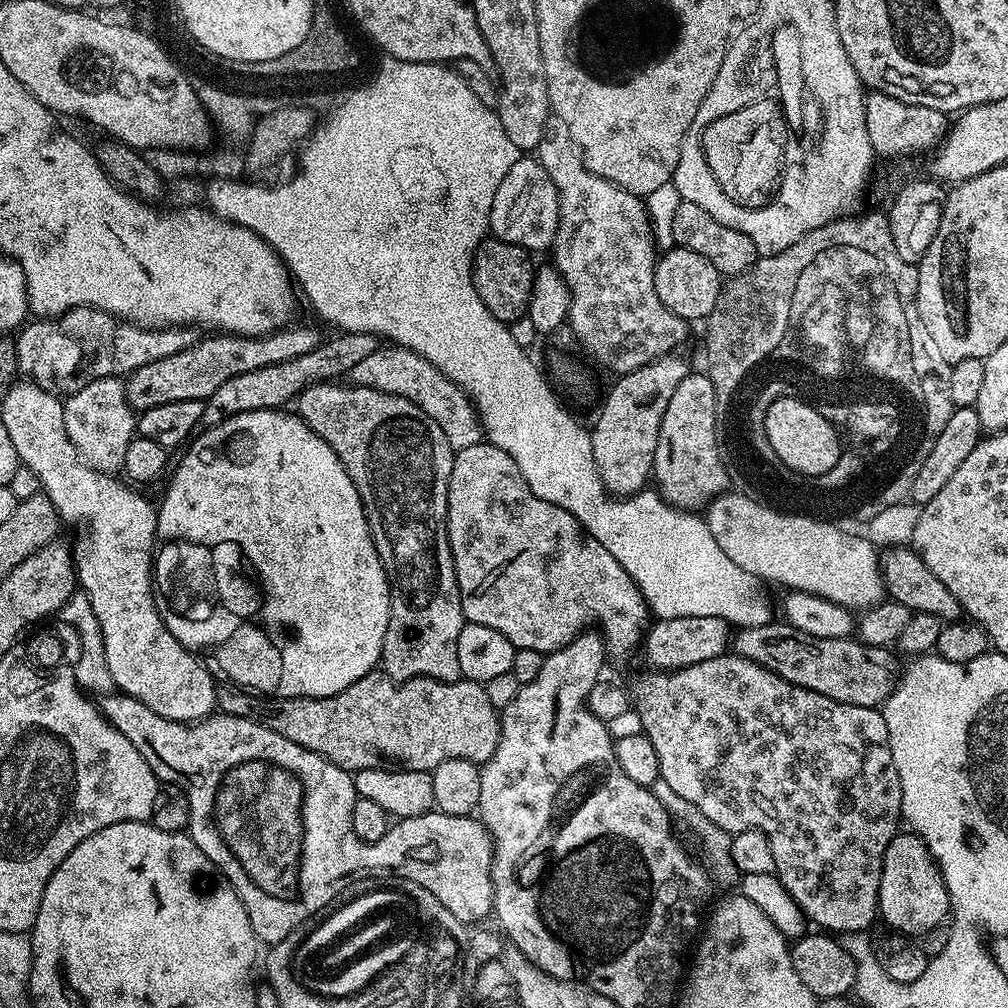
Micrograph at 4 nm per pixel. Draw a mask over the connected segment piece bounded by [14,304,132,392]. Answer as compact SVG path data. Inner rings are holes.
M76 304L64 312L57 321L40 318L31 322L19 331L15 339L16 365L23 377L36 383L44 391L55 391L55 387L60 388L74 378L76 368L74 356L67 352L67 346L58 340L58 335L70 340L76 334L83 352L88 356L86 366L89 377L114 376L120 378L132 374L128 368L116 368L116 344L108 344L108 324L112 324L112 340L116 340L116 328L122 322L108 312L90 307L88 304Z

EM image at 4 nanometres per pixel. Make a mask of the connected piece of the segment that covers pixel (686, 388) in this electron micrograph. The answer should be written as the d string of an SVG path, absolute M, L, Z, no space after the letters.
M692 370L678 382L678 390L674 390L670 406L666 406L666 414L662 414L652 476L660 496L681 510L699 509L699 504L707 505L729 487L722 458L722 440L718 435L715 385L707 376Z

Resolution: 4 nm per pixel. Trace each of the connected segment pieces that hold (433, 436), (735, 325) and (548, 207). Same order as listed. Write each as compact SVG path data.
M349 382L312 384L309 388L302 390L300 395L295 398L294 408L300 419L306 422L306 426L310 426L310 430L314 430L314 434L318 434L318 438L325 440L330 446L330 450L334 450L334 454L338 454L346 474L350 474L350 478L358 490L360 501L364 503L364 513L368 516L368 528L372 532L372 541L376 543L376 552L380 555L381 562L384 563L384 573L388 575L388 587L392 593L390 618L386 626L384 649L380 655L384 675L397 682L413 680L415 676L429 676L431 680L441 680L447 684L452 684L461 679L460 667L458 666L458 634L462 634L466 621L460 605L460 591L456 585L456 571L454 570L452 551L448 541L448 483L450 482L454 449L447 441L446 434L442 432L441 426L434 422L434 418L428 417L414 402L392 393L384 393L382 390Z
M887 215L846 216L831 220L829 224L813 226L808 231L808 235L803 236L798 242L794 242L794 246L786 246L784 252L773 256L760 256L756 263L747 268L741 276L731 277L721 287L718 302L712 313L706 317L706 329L713 335L713 351L716 352L715 377L716 380L720 380L720 388L724 388L724 392L728 392L728 388L732 388L732 384L736 384L736 380L740 380L740 372L744 372L744 368L748 368L748 364L752 364L752 360L760 360L760 356L764 356L764 352L768 352L768 348L772 348L772 344L776 344L776 340L780 340L780 332L784 332L784 320L788 320L788 296L792 296L792 284L796 285L796 280L800 276L800 268L804 268L804 264L808 264L808 260L812 260L812 256L816 256L820 248L833 244L849 244L849 242L862 247L867 254L874 254L879 260L877 267L882 280L886 280L886 272L890 272L892 278L896 279L900 292L915 296L918 294L920 269L915 264L905 262L899 256L898 250L894 247L894 238L888 229Z
M524 154L516 159L514 166L506 170L506 178L498 185L498 194L494 194L494 206L490 210L488 227L491 235L502 242L510 242L519 248L528 249L537 254L551 249L558 222L560 221L560 195L550 182L550 174L542 170L540 161Z

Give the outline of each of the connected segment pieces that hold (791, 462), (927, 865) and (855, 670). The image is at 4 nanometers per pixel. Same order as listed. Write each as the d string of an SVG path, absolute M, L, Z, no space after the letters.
M788 400L781 401L772 407L768 416L766 437L774 448L778 458L792 471L799 475L822 476L833 470L842 453L842 436L838 433L837 425L831 424L814 406L804 408L803 404L796 404Z
M908 830L898 832L887 844L876 906L879 919L884 919L891 931L907 936L924 935L930 929L939 927L949 917L951 904L948 887L928 845L916 833Z
M771 622L762 626L741 628L731 637L730 648L735 655L744 660L762 666L767 672L781 676L794 686L802 686L806 690L814 690L826 698L834 698L834 702L842 702L850 706L879 709L887 700L898 683L900 665L888 648L879 648L869 644L861 644L856 638L814 638L814 634L806 634L787 622Z

